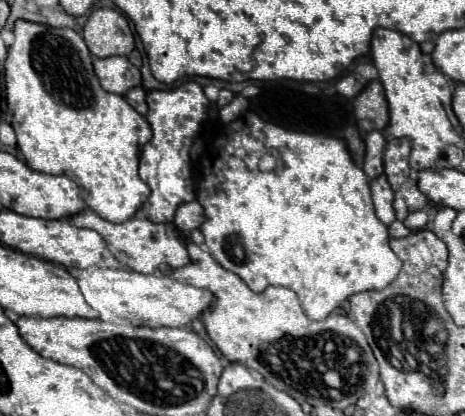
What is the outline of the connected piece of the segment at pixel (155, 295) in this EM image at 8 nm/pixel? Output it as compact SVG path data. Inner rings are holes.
M96 268L96 270L86 270L86 272L80 272L78 276L76 276L76 282L78 282L78 286L80 286L80 292L82 292L82 296L84 296L84 300L88 302L88 306L92 306L96 312L98 312L98 318L92 318L102 320L102 322L108 322L108 324L124 324L124 326L134 326L134 328L138 328L138 326L150 326L150 328L160 328L160 326L178 326L178 328L182 328L182 326L188 326L196 316L200 316L204 310L208 310L210 308L210 304L212 304L212 294L208 292L208 290L200 290L200 288L194 288L194 286L190 286L190 284L182 284L182 282L178 282L178 280L174 280L172 276L168 276L168 274L160 274L160 276L156 276L156 274L138 274L138 272L132 272L132 270L110 270L110 268Z

